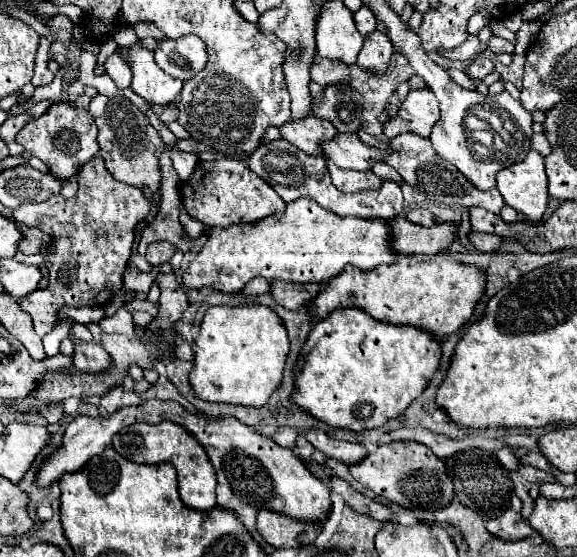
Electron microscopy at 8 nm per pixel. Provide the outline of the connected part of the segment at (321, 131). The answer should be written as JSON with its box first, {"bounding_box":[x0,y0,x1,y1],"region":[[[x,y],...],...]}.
{"bounding_box":[279,113,337,155],"region":[[[313,113],[307,115],[307,119],[283,123],[279,131],[283,139],[297,145],[301,151],[309,155],[323,155],[323,151],[319,149],[319,143],[333,139],[337,135],[337,129],[329,121],[319,119]]]}

